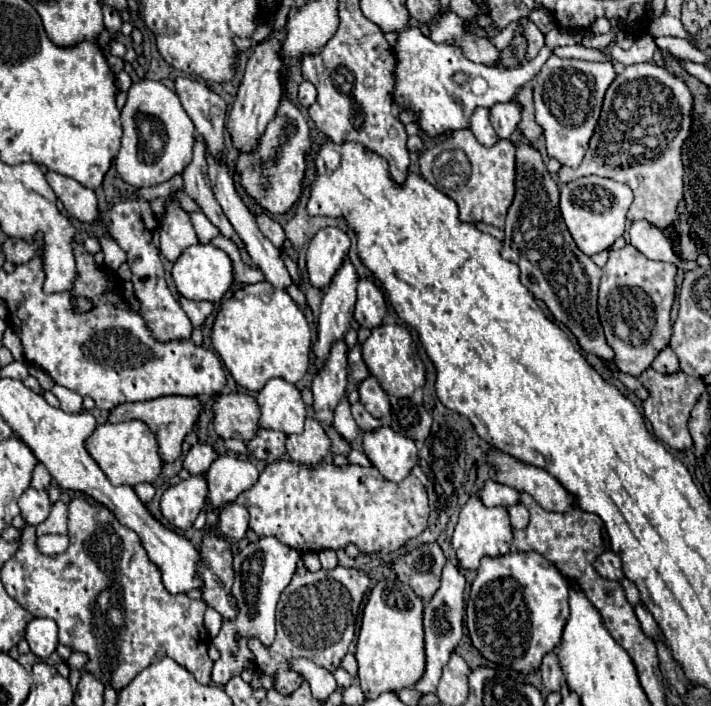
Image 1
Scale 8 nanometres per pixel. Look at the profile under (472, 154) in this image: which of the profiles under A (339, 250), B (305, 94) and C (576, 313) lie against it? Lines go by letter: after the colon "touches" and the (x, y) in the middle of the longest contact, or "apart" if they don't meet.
A: apart
B: apart
C: touches (515, 185)

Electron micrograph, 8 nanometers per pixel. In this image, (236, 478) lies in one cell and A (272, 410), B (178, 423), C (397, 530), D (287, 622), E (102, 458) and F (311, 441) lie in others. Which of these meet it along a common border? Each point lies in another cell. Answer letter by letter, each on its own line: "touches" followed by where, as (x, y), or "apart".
A: apart
B: apart
C: touches (250, 487)
D: apart
E: apart
F: apart

